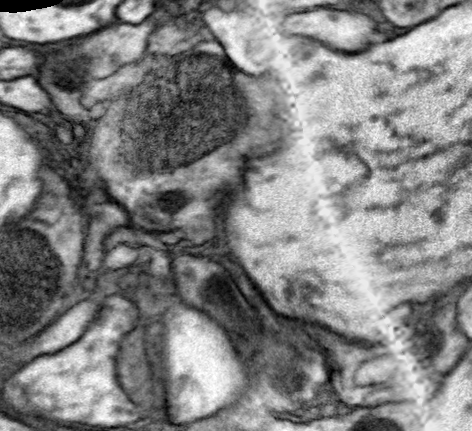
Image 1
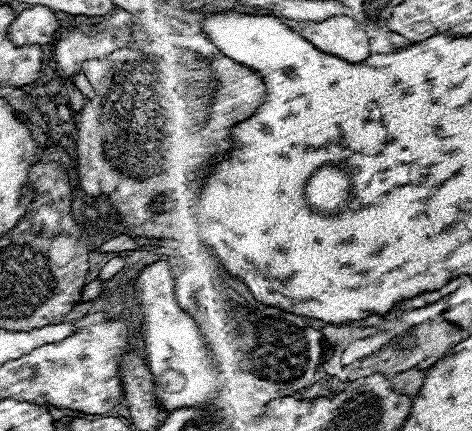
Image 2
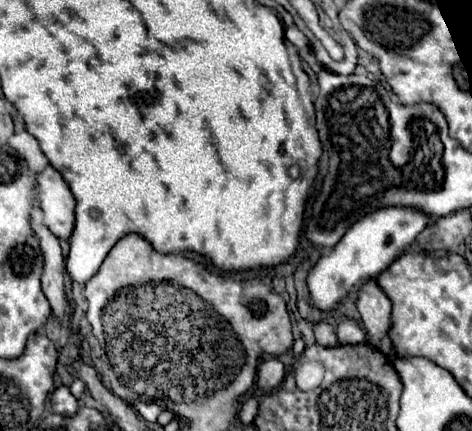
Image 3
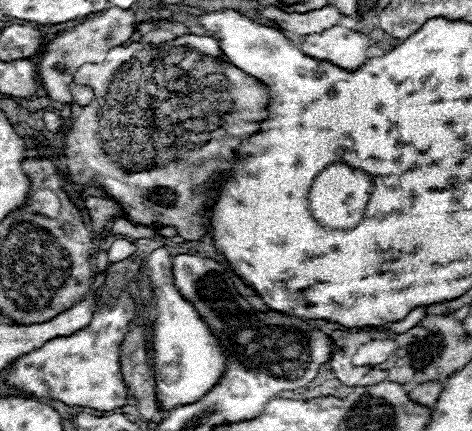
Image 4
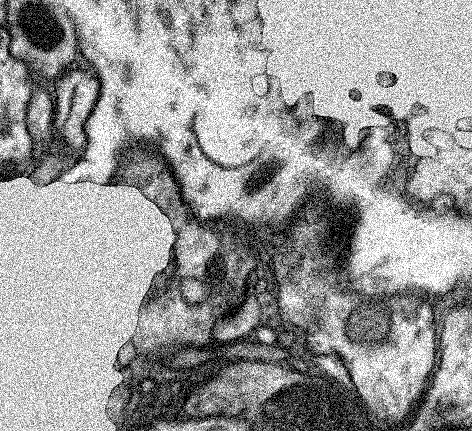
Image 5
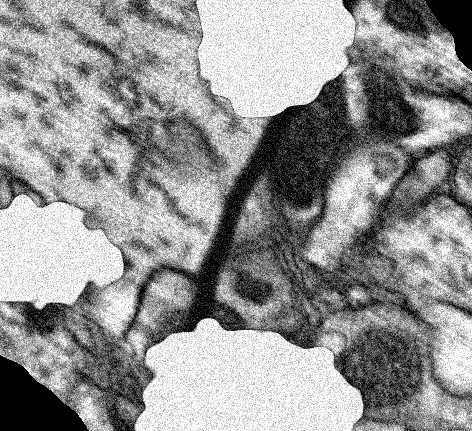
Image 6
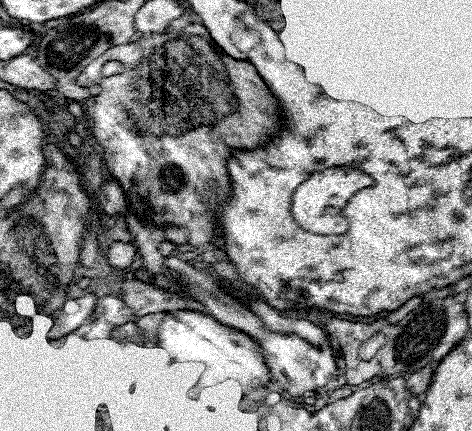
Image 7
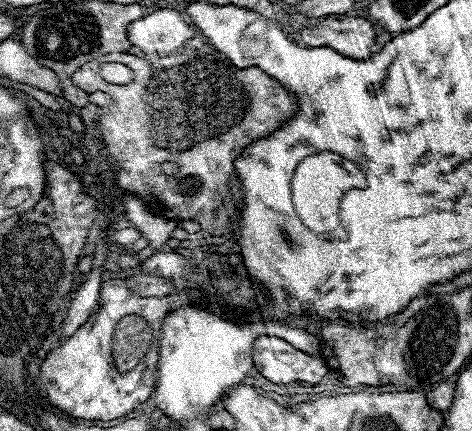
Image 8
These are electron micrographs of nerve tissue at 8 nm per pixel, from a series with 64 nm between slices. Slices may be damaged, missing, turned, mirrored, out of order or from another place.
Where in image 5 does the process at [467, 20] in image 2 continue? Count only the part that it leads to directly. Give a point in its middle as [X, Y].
[40, 32]

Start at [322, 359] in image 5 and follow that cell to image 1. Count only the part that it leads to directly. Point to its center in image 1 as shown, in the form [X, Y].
[69, 329]

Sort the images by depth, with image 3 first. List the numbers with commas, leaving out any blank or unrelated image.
3, 6, 2, 4, 1, 7, 8, 5

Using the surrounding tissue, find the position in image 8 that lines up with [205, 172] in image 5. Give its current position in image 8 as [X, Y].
[282, 162]

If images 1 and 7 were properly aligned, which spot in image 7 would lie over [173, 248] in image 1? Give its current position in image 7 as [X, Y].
[167, 255]

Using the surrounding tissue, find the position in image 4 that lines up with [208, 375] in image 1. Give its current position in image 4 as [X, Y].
[198, 361]

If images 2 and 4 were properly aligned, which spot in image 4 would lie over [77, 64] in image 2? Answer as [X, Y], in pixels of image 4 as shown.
[68, 70]

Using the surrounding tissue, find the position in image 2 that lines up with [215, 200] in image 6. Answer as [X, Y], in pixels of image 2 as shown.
[280, 185]

